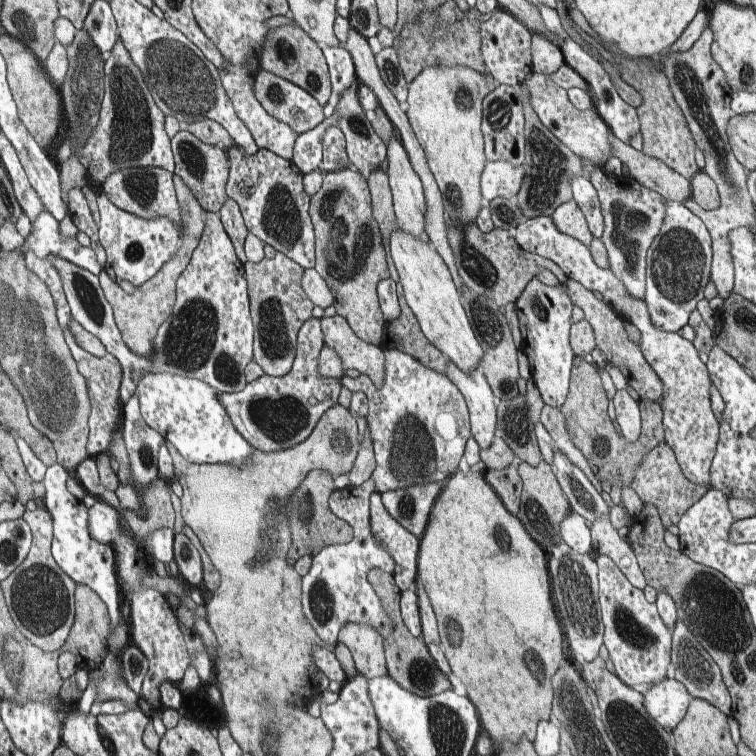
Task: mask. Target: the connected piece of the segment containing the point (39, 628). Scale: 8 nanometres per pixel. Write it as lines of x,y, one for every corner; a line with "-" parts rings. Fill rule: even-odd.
40,508
34,511
26,509
22,519
28,523
33,541
24,562
6,580
1,581
1,587
9,612
21,633
43,651
56,652
66,644
74,624
74,590
77,583
58,566
52,556
53,520
50,512

